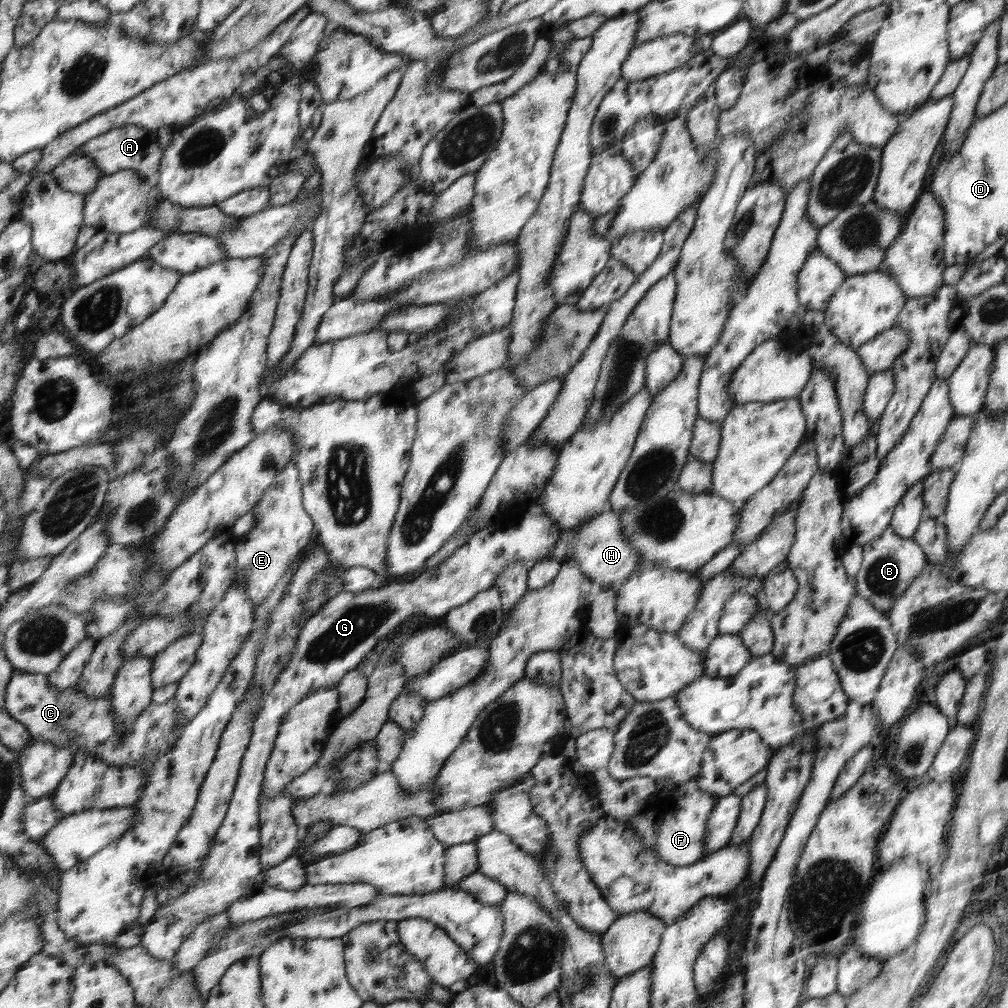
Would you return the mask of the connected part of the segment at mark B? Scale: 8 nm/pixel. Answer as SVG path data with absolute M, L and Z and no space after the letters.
M892 526L882 533L882 536L863 546L863 560L861 569L855 577L855 592L865 598L876 610L888 613L899 597L902 596L912 581L927 568L927 556L923 547L913 538L904 538L896 534Z

